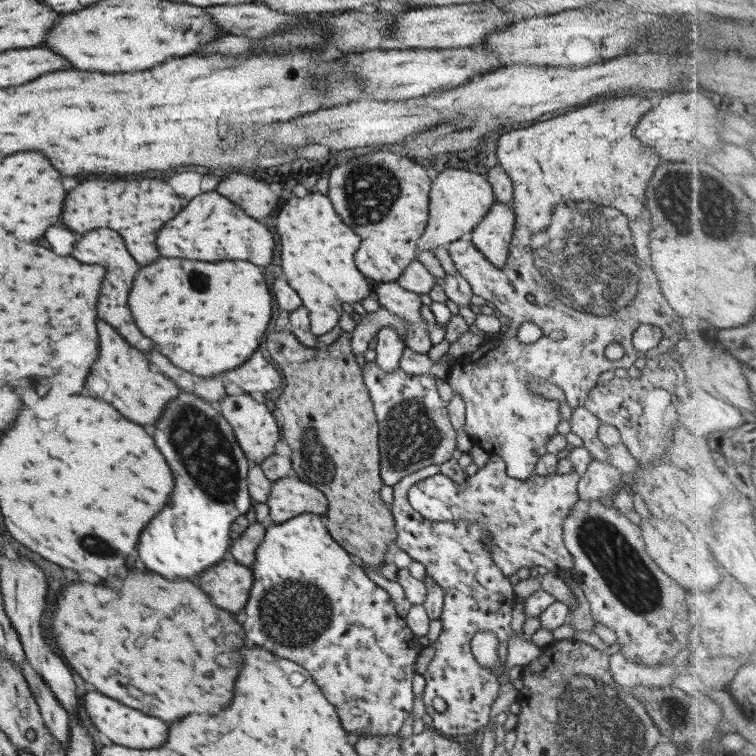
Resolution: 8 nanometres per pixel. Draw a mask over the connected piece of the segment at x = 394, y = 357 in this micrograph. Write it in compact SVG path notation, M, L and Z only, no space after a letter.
M384 325L376 335L376 364L386 372L399 367L405 344L394 327Z

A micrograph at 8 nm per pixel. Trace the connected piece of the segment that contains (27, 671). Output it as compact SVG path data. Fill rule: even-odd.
M27 658L23 662L21 672L36 699L46 728L66 748L71 737L69 712L66 712L66 709L57 702L55 694L49 690L44 679L29 665Z

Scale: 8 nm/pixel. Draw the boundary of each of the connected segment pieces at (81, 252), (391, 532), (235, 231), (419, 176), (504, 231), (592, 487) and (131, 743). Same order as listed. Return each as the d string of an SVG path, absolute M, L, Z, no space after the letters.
M100 228L100 230L90 230L88 234L82 236L80 242L74 244L74 258L84 262L84 264L100 264L106 266L106 276L104 276L104 288L100 290L100 298L98 298L98 316L102 320L106 320L110 326L114 326L120 336L123 336L133 347L138 350L148 352L152 348L152 342L140 334L140 329L136 326L132 318L132 312L128 307L129 289L132 288L133 278L138 272L138 264L134 262L134 258L128 254L124 240L120 238L120 234L116 234L110 228Z
M280 331L272 332L268 334L266 338L266 348L272 358L272 362L276 365L277 368L282 370L281 374L284 374L283 384L284 390L276 398L276 408L278 412L282 414L282 439L286 440L289 448L292 448L291 463L296 472L297 477L302 479L312 486L316 486L318 490L326 495L327 501L329 502L329 512L328 515L328 533L332 536L332 539L336 543L343 546L351 555L356 555L359 558L359 563L364 562L366 566L370 568L382 568L383 558L386 554L386 545L390 542L396 542L396 523L394 523L394 516L392 515L391 510L387 508L384 504L384 501L381 499L381 488L384 486L381 476L380 476L380 452L378 452L378 435L380 434L380 427L378 426L377 418L375 417L375 412L373 409L372 399L368 394L367 386L364 384L361 368L356 363L355 354L353 353L351 347L351 338L352 333L348 331L342 332L342 334L329 345L320 345L314 348L304 346L296 337L295 334L291 331Z
M204 192L196 196L176 218L160 228L156 238L156 246L166 258L186 258L202 262L248 260L258 266L266 266L272 262L274 244L274 236L264 224L244 214L238 206L232 206L228 198L222 198L216 192Z
M392 152L360 155L330 172L328 198L342 222L360 236L356 266L372 283L396 281L419 254L418 239L427 225L430 178L426 170Z
M495 202L471 232L470 240L496 268L507 264L515 212L511 204Z
M592 458L586 472L579 478L577 486L579 499L602 502L610 490L615 486L622 486L626 482L624 473L612 463Z
M90 691L86 693L84 696L84 710L86 710L86 714L90 716L90 720L94 722L94 726L100 732L104 732L112 742L127 746L128 748L156 748L168 736L168 726L162 720L152 718L148 714L142 714L140 710L128 708L128 706L122 704L119 700L106 698L100 692Z

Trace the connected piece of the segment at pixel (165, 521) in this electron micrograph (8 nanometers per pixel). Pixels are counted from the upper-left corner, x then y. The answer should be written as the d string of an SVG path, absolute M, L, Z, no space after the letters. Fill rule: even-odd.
M185 390L165 404L158 424L154 426L154 442L172 468L174 490L170 494L168 506L164 506L162 512L156 514L156 518L152 518L144 528L138 542L138 552L146 568L152 572L172 580L188 578L195 581L204 570L216 566L224 560L224 556L228 556L233 541L230 537L232 522L246 515L255 503L247 487L248 461L233 428L223 415L203 398Z

